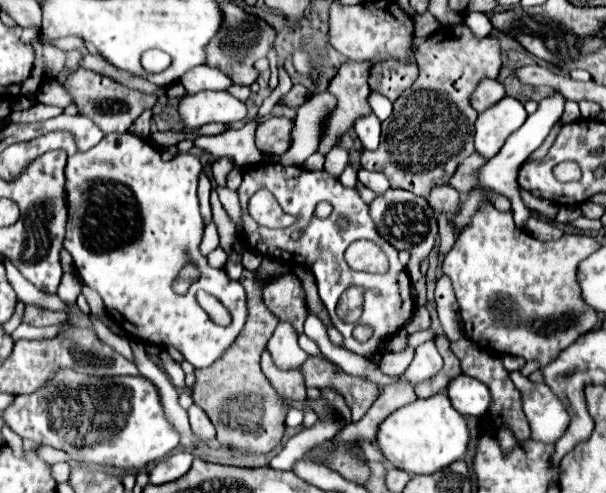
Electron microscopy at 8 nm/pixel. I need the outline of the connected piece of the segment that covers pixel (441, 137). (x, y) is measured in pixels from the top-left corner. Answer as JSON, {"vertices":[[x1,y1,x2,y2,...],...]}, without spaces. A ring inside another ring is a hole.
{"vertices":[[466,24,442,26,430,38,418,42,418,80,394,102,394,112,382,122,378,150,362,150,366,170,384,172,392,188,428,196,430,188,454,176,458,164,474,152,474,120,478,112,470,106,474,88,486,78,496,80,502,66,500,40,496,36,476,38]]}

